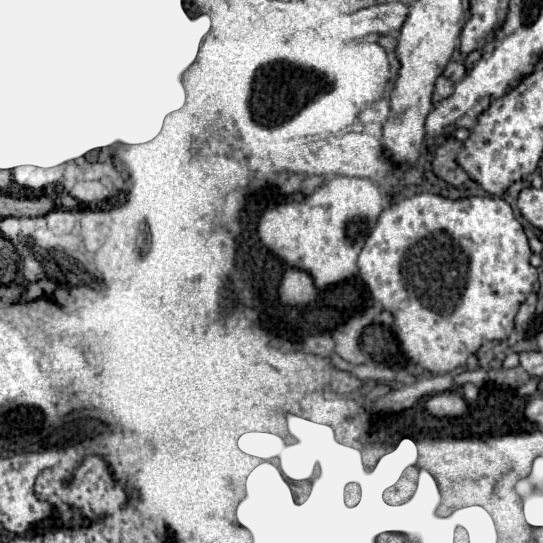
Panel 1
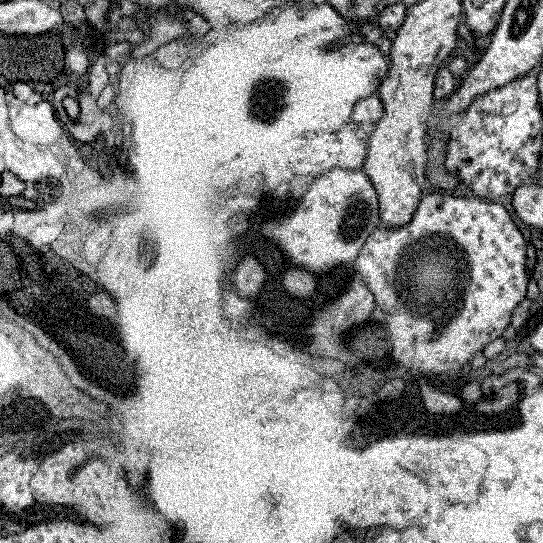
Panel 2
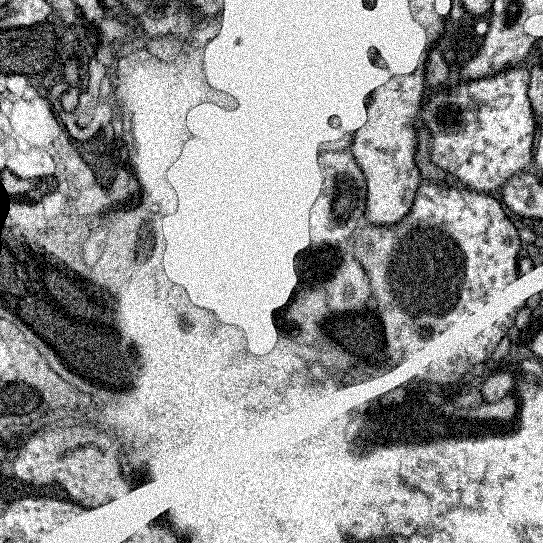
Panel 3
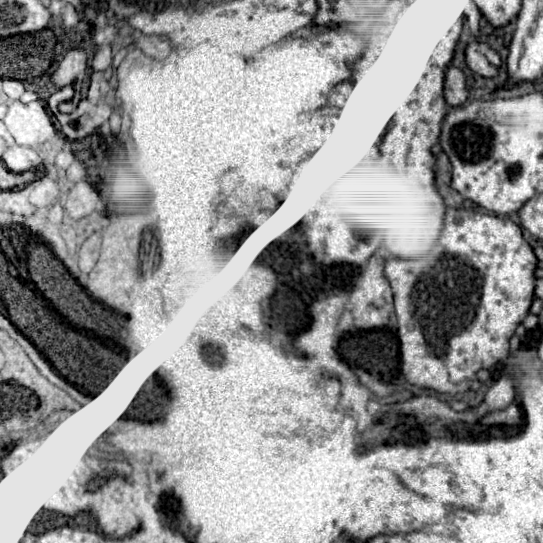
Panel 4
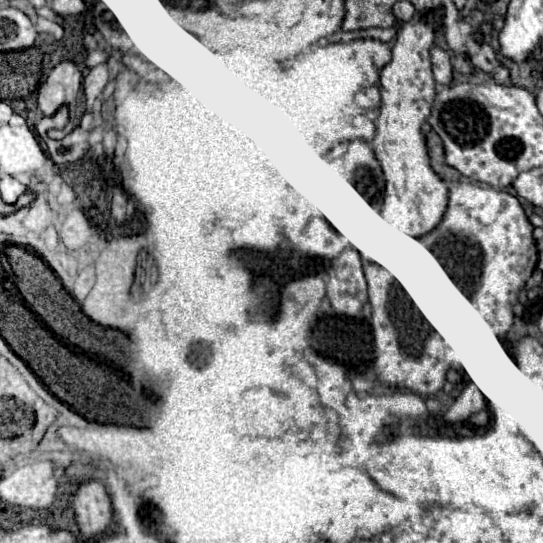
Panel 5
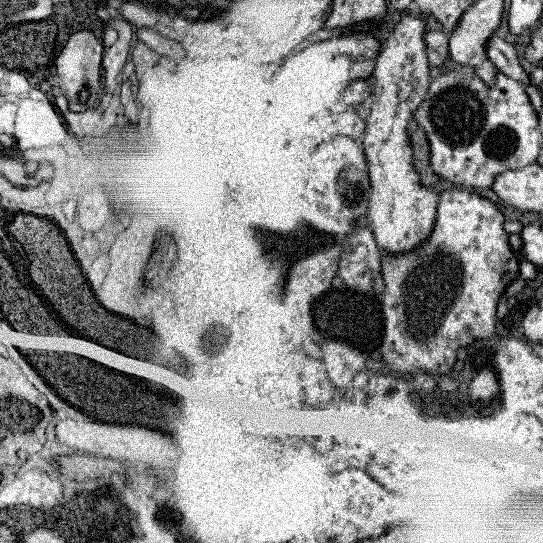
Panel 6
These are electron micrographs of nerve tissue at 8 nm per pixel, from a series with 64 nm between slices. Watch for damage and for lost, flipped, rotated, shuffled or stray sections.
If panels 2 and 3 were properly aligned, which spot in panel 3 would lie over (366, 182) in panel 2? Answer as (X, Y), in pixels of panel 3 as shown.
(357, 168)

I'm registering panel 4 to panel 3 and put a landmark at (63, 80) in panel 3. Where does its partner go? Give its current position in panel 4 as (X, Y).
(62, 83)

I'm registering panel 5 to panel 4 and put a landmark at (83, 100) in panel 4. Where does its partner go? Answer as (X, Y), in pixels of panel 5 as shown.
(74, 122)

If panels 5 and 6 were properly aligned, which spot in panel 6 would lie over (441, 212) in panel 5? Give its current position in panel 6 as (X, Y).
(426, 218)

